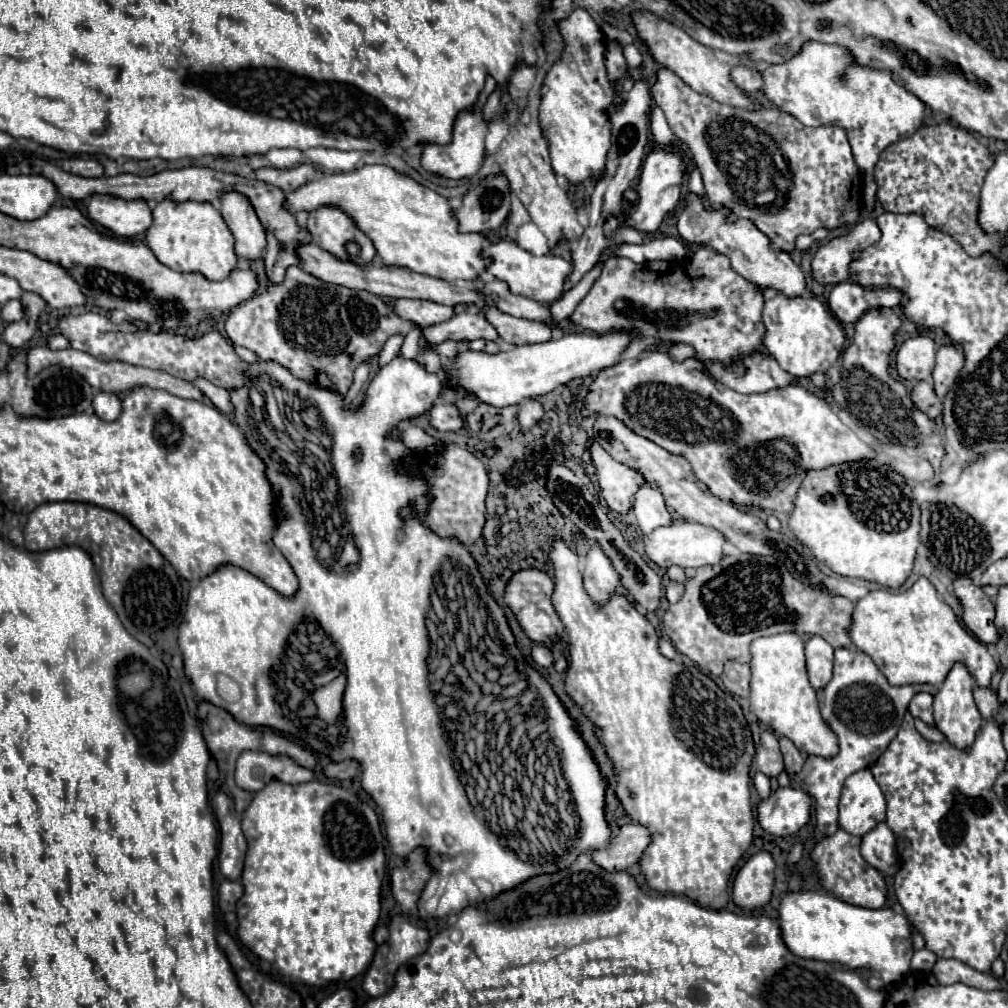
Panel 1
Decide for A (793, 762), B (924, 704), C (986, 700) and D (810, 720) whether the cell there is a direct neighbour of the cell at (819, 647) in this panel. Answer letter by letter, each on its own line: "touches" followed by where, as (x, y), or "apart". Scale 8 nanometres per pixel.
A: apart
B: apart
C: apart
D: touches (806, 668)

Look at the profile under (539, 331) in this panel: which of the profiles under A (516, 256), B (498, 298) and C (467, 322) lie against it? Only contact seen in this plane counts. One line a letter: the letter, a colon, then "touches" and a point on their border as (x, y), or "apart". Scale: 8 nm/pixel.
A: apart
B: touches (521, 317)
C: touches (492, 324)

